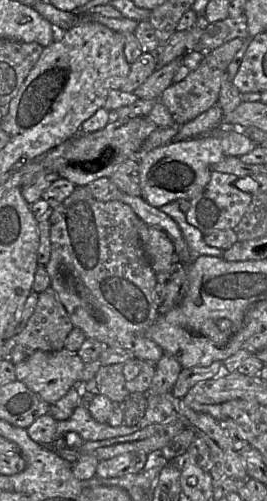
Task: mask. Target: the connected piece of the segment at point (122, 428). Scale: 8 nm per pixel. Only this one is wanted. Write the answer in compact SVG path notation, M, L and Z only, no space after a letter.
M79 404L67 420L57 421L57 437L75 432L84 442L101 441L130 435L141 428L142 426L127 426L124 423L116 427L108 423L99 423L93 419L87 406Z

